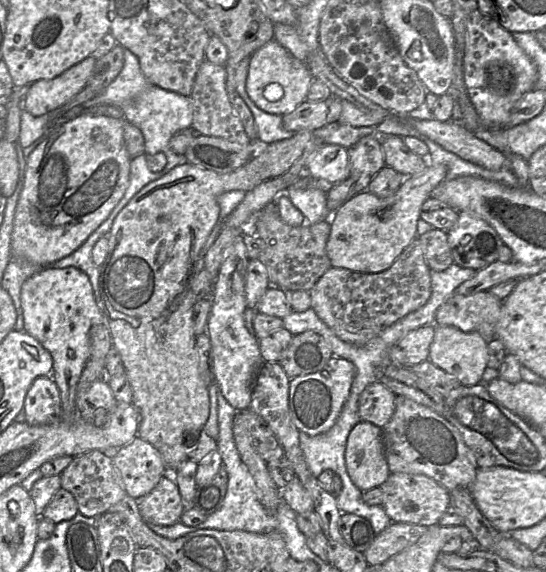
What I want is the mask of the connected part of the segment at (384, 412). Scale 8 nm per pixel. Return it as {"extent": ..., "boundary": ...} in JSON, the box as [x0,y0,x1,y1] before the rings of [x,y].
{"extent":[358,381,396,428],"boundary":[[[379,381],[367,385],[358,399],[361,421],[369,421],[383,428],[394,414],[396,397],[396,394]]]}

